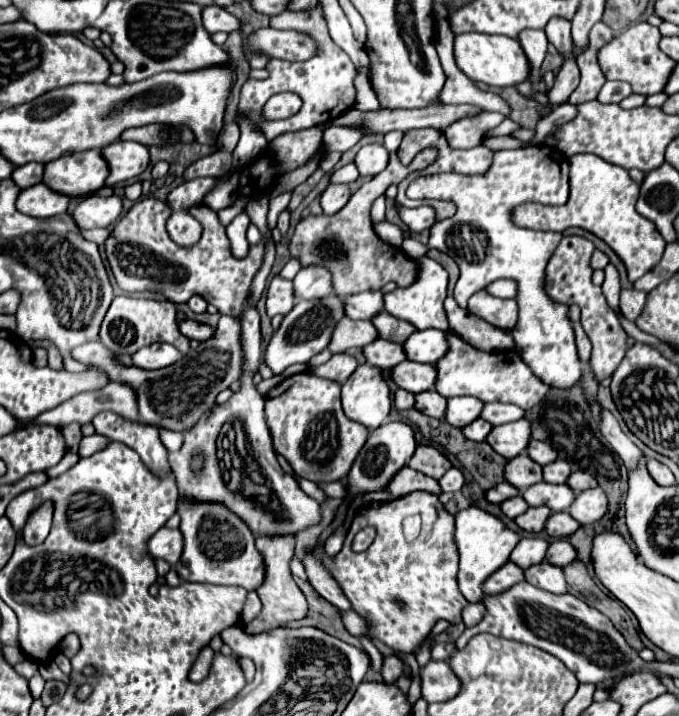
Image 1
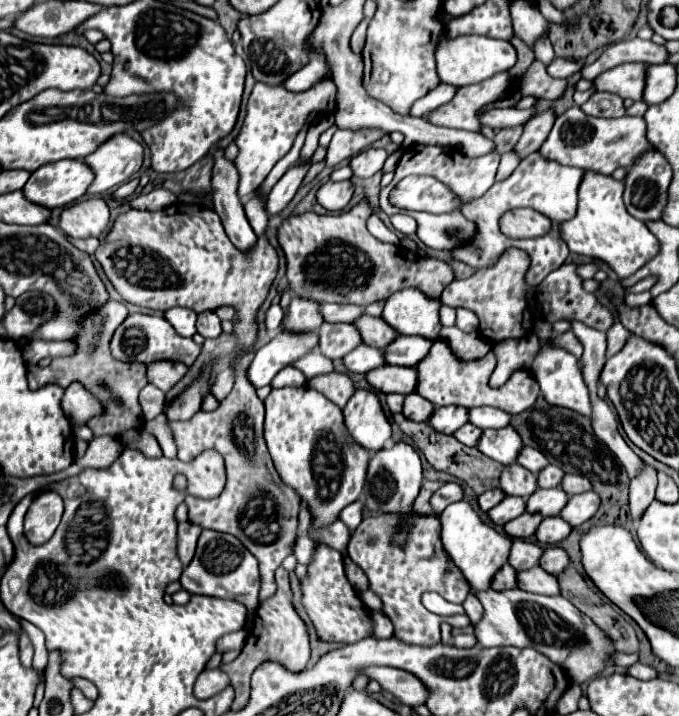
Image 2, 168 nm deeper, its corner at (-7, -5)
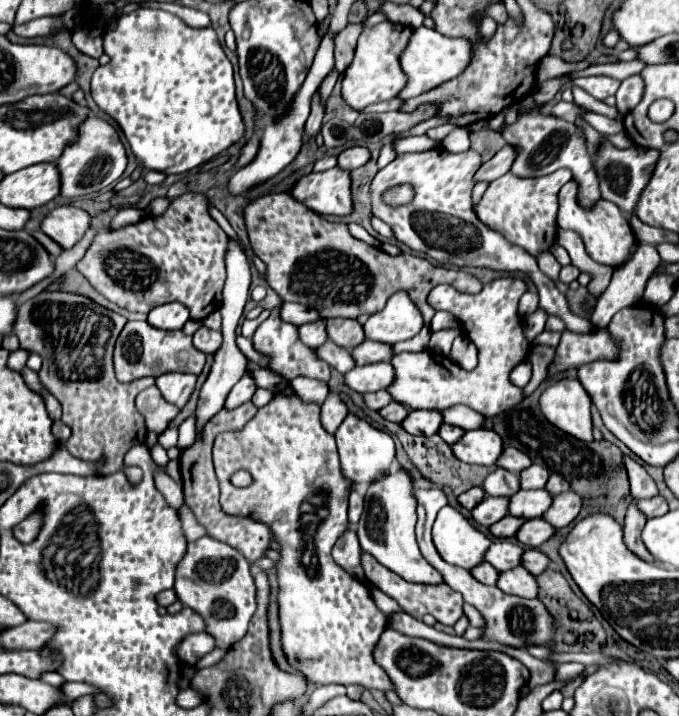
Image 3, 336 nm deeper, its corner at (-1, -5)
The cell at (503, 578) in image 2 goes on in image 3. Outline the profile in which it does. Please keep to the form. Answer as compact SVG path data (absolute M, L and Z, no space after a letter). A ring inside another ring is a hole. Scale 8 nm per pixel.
M481 562L481 564L477 564L477 568L471 568L469 572L481 584L495 584L499 578L499 572L489 562Z

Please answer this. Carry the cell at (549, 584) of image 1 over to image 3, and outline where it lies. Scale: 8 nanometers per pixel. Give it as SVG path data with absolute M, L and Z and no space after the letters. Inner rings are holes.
M517 566L509 572L501 572L497 580L497 588L501 588L505 594L521 596L521 598L535 598L537 596L537 582L535 576L531 576L525 568Z

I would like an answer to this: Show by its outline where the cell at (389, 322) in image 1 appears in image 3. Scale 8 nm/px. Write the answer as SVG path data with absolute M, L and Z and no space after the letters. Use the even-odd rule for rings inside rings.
M331 318L331 320L325 320L325 326L327 326L329 340L335 342L337 346L355 348L355 346L359 346L365 340L363 326L357 320L351 320L351 318L345 318L345 320L343 318Z

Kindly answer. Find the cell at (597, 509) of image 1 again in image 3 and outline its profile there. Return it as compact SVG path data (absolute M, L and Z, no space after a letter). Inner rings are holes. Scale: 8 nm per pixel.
M561 492L553 498L553 504L545 512L543 520L547 520L553 528L565 528L569 526L581 510L581 496L575 492Z

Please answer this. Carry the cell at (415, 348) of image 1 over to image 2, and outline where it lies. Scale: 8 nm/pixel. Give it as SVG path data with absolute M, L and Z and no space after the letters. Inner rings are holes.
M399 336L385 348L387 364L397 366L417 366L423 356L431 350L433 340L423 340L421 336Z

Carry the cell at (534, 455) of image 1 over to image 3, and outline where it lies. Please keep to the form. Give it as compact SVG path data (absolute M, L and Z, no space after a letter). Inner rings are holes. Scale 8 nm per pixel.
M505 448L501 452L501 456L497 458L499 468L505 468L505 470L515 472L515 474L519 474L523 468L529 468L531 464L533 464L531 458L527 454L523 454L521 450L517 450L517 448Z

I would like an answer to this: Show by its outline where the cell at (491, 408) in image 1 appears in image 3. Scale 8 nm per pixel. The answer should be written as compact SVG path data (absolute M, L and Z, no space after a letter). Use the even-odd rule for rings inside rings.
M463 404L441 410L441 416L445 424L459 426L463 430L475 430L475 428L481 428L483 424L483 416L479 412L473 412L473 408L465 408Z

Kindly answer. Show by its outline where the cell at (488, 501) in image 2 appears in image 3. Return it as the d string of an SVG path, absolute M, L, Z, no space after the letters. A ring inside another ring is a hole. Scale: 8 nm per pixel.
M471 488L469 492L463 492L457 496L457 502L467 508L467 510L473 510L477 506L477 502L481 500L481 496L485 496L485 492L481 488Z

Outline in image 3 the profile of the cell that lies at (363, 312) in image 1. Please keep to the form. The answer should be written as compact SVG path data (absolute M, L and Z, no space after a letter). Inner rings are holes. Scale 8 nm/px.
M281 302L281 306L279 306L279 318L285 320L285 322L289 322L289 324L301 326L301 324L319 320L319 314L317 314L313 308L305 308L303 304Z

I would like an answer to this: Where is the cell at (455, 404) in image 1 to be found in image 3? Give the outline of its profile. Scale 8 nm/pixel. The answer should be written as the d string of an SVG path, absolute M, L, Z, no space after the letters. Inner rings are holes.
M411 410L401 422L401 426L413 436L433 436L441 424L443 420L437 410Z

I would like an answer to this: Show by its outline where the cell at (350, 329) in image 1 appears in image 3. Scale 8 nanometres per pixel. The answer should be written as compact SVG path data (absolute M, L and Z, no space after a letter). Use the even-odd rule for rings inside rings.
M315 320L313 324L301 324L299 326L299 340L309 346L309 348L317 348L327 340L327 332L325 332L325 322L323 320Z

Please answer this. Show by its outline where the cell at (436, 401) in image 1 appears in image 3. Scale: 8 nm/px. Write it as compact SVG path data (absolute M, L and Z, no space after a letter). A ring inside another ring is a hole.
M391 402L391 404L387 404L385 408L381 408L379 414L381 414L385 420L389 420L389 422L401 422L401 420L407 416L407 410L405 410L405 406L401 406L399 402Z

